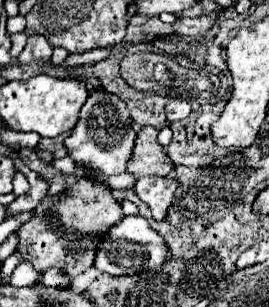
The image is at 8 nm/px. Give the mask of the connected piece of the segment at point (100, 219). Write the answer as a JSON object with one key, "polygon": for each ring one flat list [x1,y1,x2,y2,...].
{"polygon":[[21,149,19,159,49,183,49,193,39,203,35,217,17,231,17,249,21,251,23,259,29,259,33,263,39,273,47,271,49,267,59,267,73,279,85,269,93,267,95,249,101,243,101,235,115,221,119,221,119,217,123,217,123,209,109,195,109,189,105,185,95,185,89,179,77,179,75,175,61,175,51,167,51,163,41,161,31,149]]}

